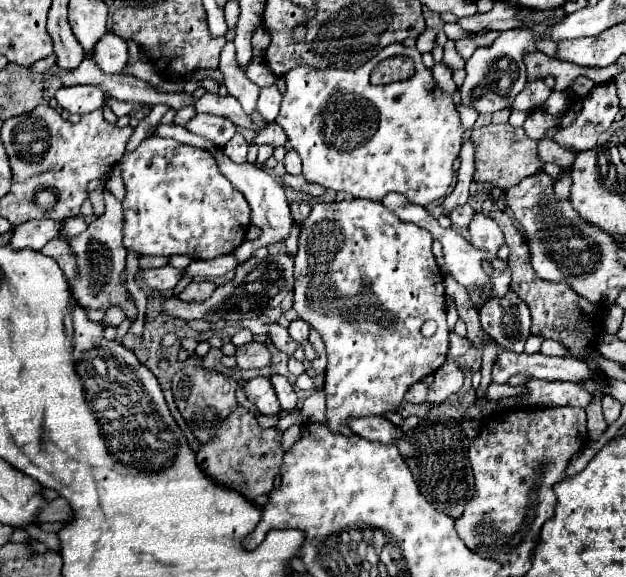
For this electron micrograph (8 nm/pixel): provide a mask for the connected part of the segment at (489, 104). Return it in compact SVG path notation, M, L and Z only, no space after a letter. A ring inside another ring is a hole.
M506 30L502 32L490 46L478 48L466 60L466 80L460 86L462 104L474 106L480 114L492 114L504 108L512 108L514 96L526 84L526 66L524 66L524 52L536 50L536 42L532 30Z

